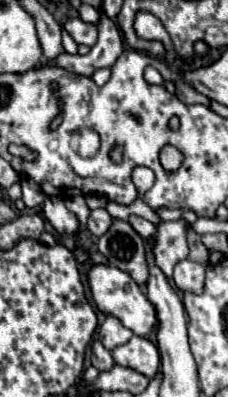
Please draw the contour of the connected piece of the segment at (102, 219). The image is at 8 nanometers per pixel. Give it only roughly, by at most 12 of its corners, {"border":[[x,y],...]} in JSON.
{"border":[[93,209],[87,227],[101,237],[111,227],[107,209]]}

